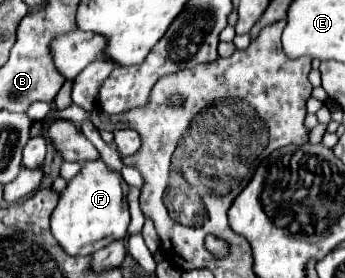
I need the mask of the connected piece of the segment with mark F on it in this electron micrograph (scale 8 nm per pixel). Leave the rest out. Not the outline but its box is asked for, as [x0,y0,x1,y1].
[51,158,129,256]

